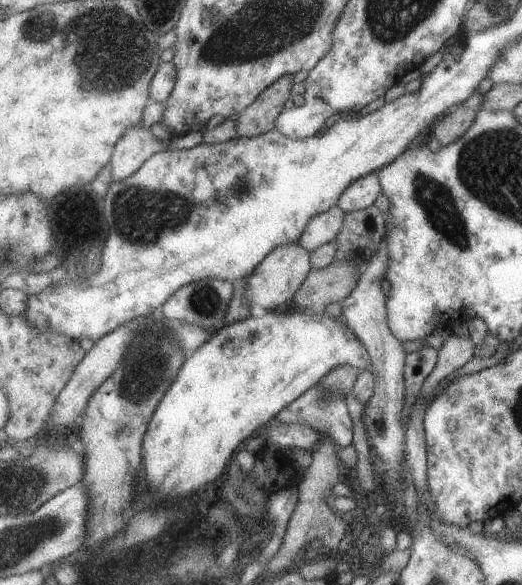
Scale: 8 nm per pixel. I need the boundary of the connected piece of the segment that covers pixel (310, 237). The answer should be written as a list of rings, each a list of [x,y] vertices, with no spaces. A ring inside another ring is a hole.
[[[337,205],[310,217],[297,241],[300,249],[306,249],[310,253],[335,239],[338,231],[342,229],[342,217],[344,212]]]

